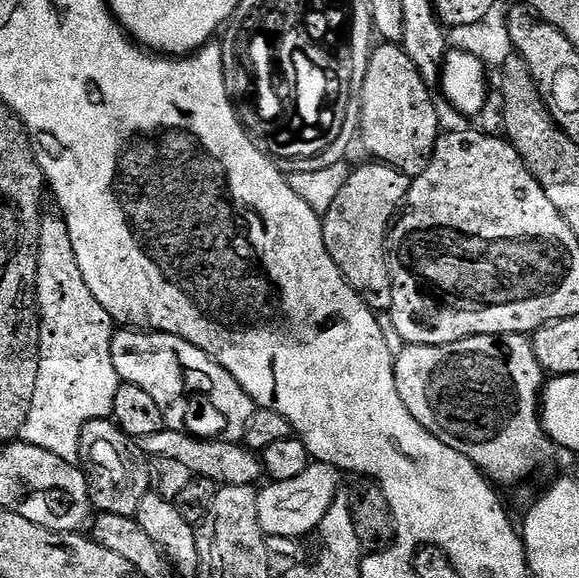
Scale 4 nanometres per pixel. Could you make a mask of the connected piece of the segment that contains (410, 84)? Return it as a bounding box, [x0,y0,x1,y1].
[357,43,441,178]

